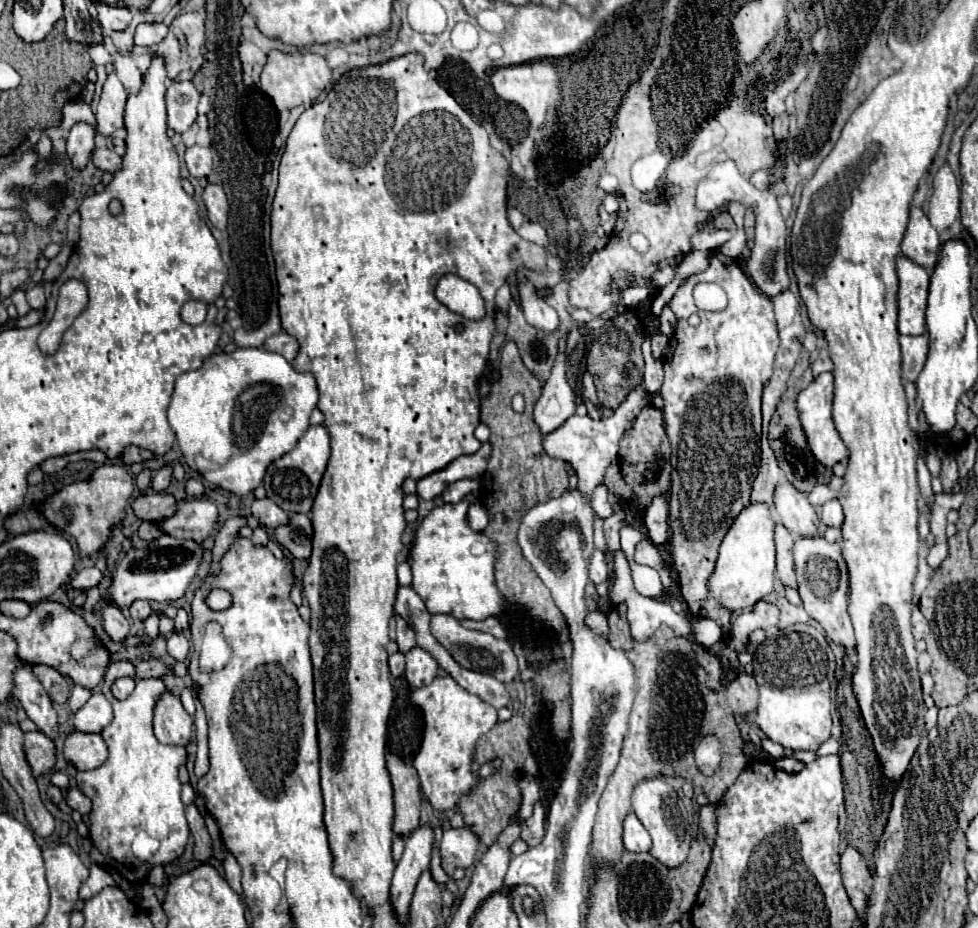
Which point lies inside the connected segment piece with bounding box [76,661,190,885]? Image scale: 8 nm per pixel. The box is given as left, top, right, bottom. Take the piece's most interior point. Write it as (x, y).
(137, 789)

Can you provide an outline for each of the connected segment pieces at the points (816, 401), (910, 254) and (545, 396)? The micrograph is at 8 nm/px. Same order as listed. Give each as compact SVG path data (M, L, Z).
M832 373L818 375L804 391L800 391L800 395L796 399L796 405L800 411L800 421L806 431L810 451L826 467L834 467L836 463L848 459L848 447L840 439L836 425L834 425L834 419L832 419L832 399L834 399L834 375Z
M910 207L910 223L902 241L902 255L932 271L940 253L940 237L922 209Z
M562 353L556 359L552 375L546 381L546 385L542 389L542 395L536 401L534 411L532 411L532 417L534 417L536 425L540 427L542 435L558 429L576 411L578 395L568 385L564 369L566 369L566 357Z

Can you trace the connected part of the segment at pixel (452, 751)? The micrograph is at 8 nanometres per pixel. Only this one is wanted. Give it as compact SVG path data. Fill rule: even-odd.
M440 675L430 685L416 689L410 695L410 701L424 713L424 737L420 751L412 761L412 767L420 777L422 795L434 811L442 813L456 809L460 797L470 793L484 779L482 775L476 777L472 771L472 753L476 741L498 723L496 709L462 689L450 675Z

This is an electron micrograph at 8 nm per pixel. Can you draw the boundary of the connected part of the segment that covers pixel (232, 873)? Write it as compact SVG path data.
M226 853L226 859L224 859L224 879L228 881L230 889L232 889L232 891L236 891L236 893L242 897L242 901L246 901L246 899L244 899L242 885L240 885L240 877L242 877L240 865L236 863L236 859L234 859L230 853Z

